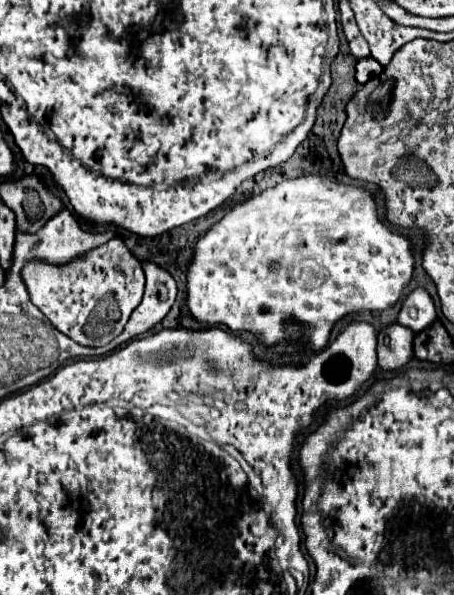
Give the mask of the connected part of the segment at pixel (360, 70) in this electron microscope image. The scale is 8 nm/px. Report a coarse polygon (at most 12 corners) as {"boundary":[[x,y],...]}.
{"boundary":[[372,57],[356,65],[356,81],[364,85],[384,71]]}

